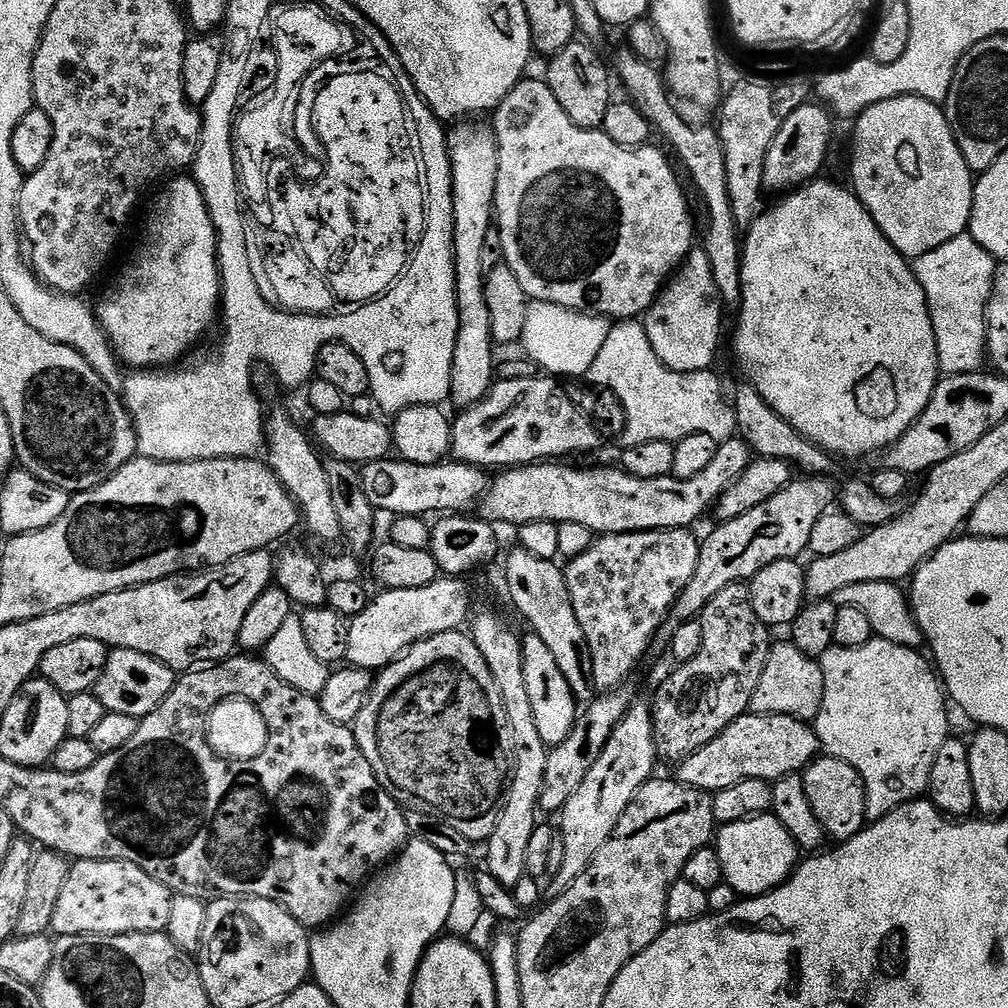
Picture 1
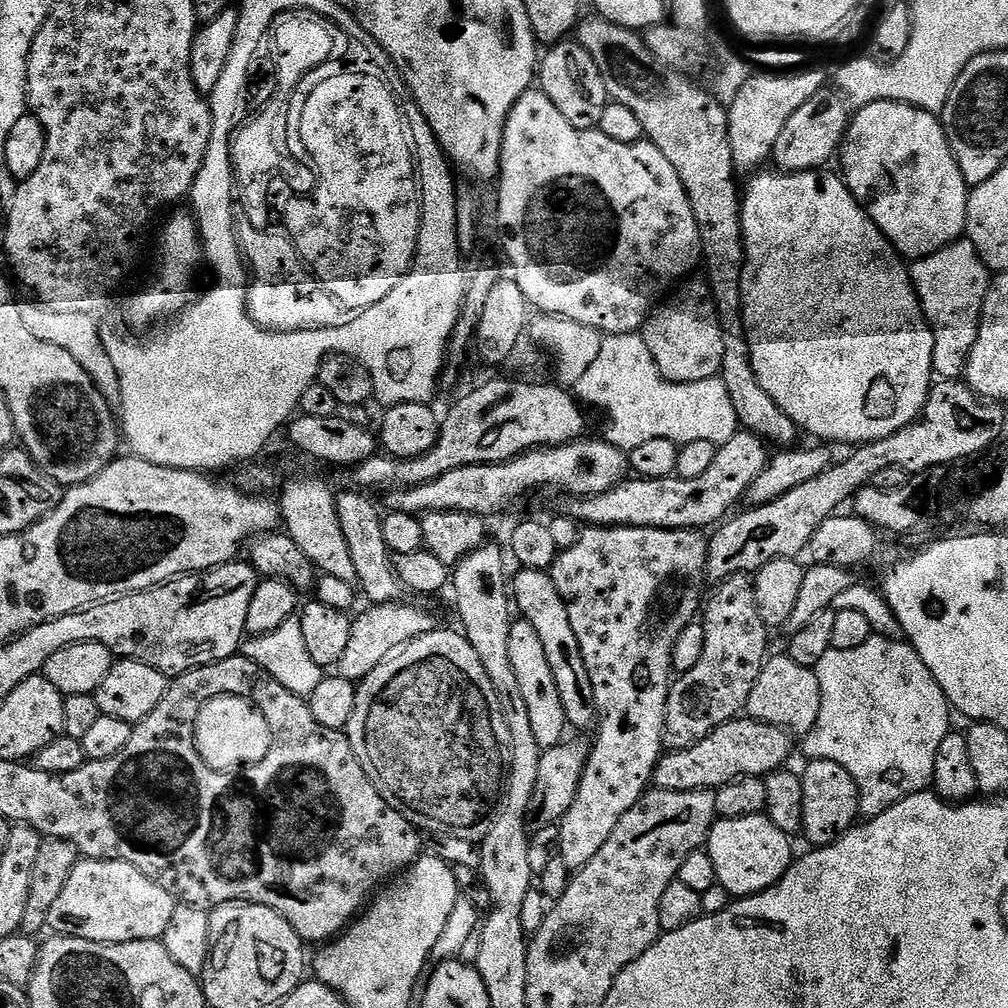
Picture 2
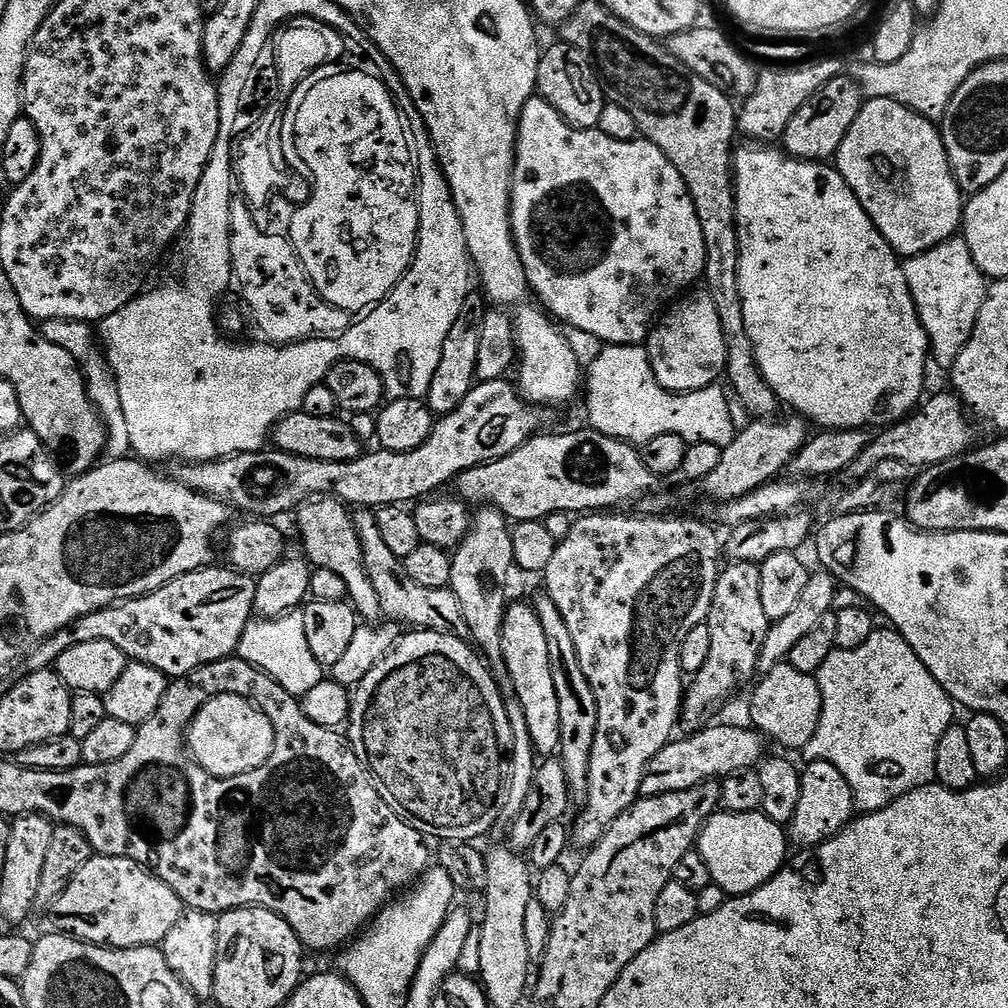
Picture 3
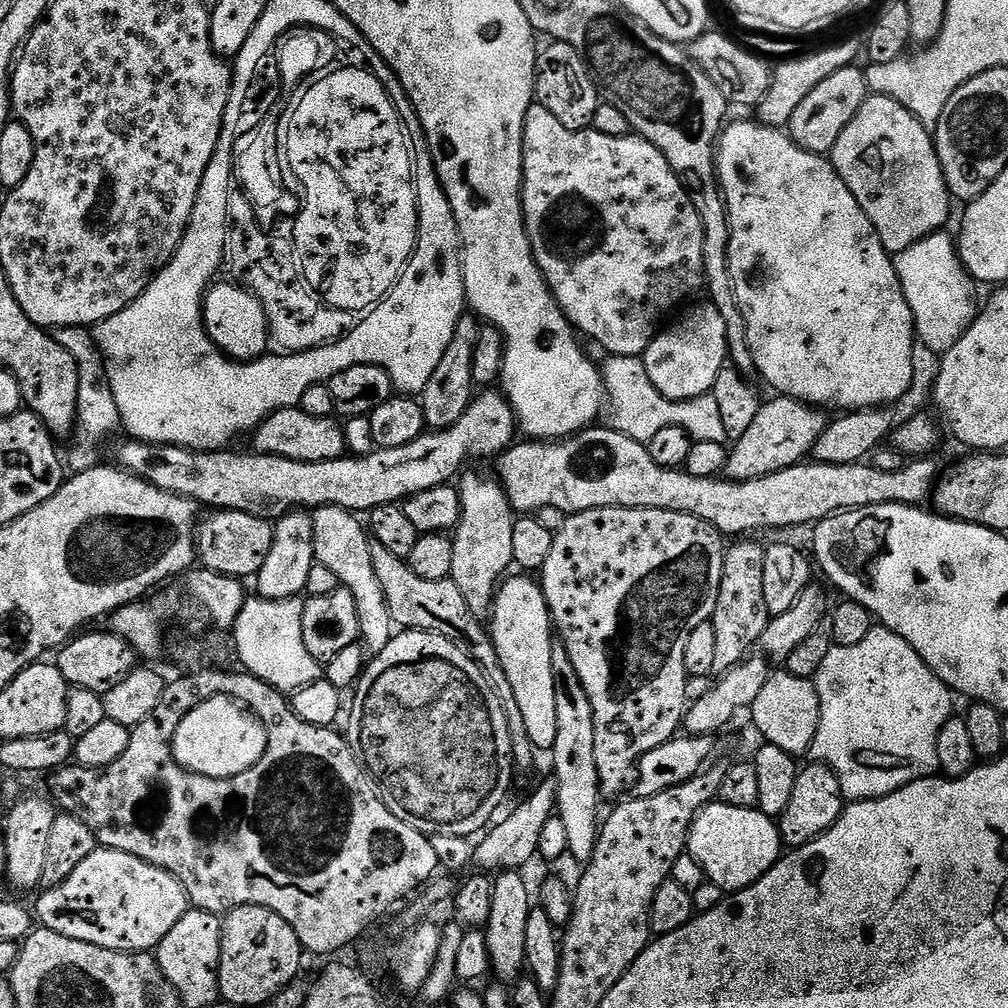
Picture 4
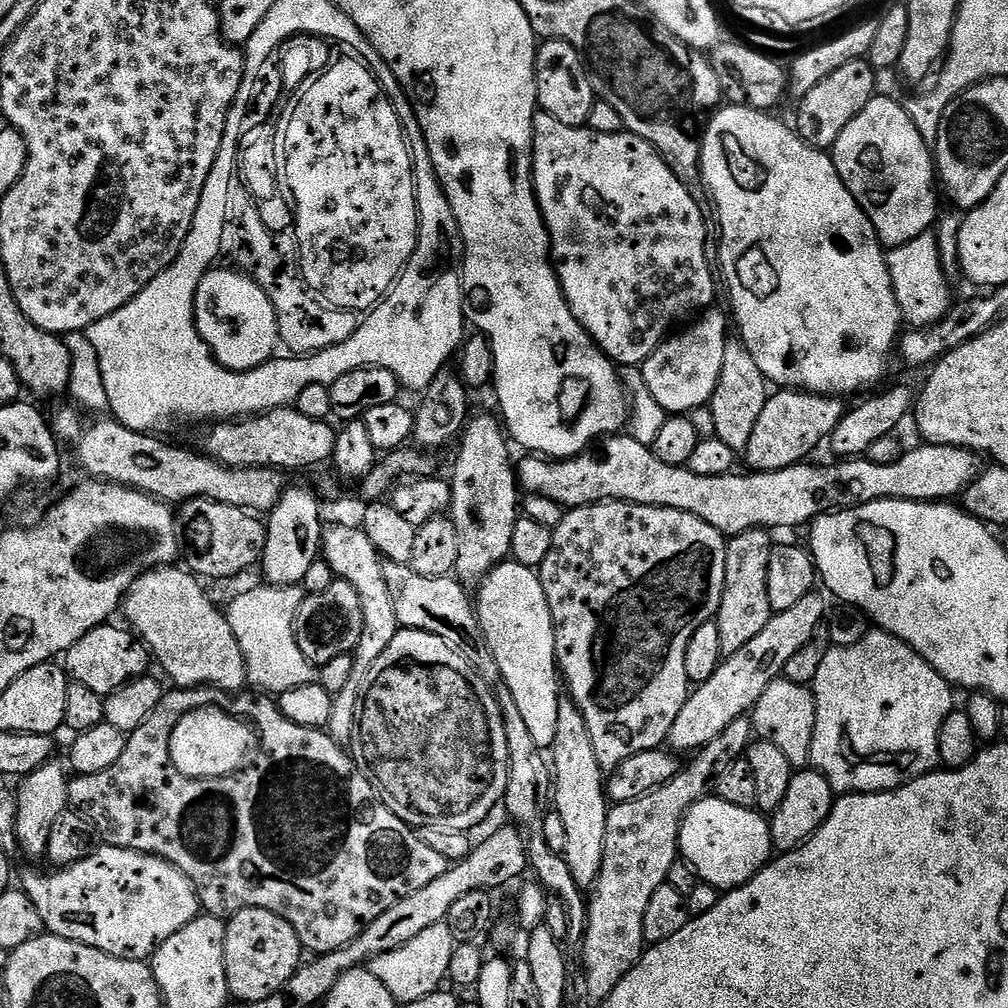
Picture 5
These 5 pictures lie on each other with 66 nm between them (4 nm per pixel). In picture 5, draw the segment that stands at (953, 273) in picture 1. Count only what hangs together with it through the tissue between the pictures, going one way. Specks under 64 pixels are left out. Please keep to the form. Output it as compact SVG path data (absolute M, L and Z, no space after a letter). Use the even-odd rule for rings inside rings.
M932 230L923 232L918 238L887 253L890 278L902 320L912 328L928 328L931 324L937 324L948 315L954 304L952 292L948 289L948 276L940 261L940 244L934 233Z

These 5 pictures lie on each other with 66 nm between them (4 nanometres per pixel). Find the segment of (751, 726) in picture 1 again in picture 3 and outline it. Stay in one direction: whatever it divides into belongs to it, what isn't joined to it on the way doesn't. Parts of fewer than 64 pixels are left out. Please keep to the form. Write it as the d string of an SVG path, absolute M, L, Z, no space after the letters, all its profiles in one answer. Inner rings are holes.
M736 724L705 726L698 732L684 734L684 737L669 740L646 766L646 774L640 787L641 797L674 794L690 790L708 780L716 780L734 774L743 768L756 768L765 759L765 737L751 727L739 728Z

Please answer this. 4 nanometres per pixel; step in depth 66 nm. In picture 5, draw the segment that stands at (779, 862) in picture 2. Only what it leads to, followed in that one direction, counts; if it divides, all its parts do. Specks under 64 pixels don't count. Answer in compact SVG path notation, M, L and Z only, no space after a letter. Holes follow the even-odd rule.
M713 794L698 801L684 815L680 824L678 852L703 883L721 890L741 888L773 859L772 829L756 808L730 806L730 802Z

